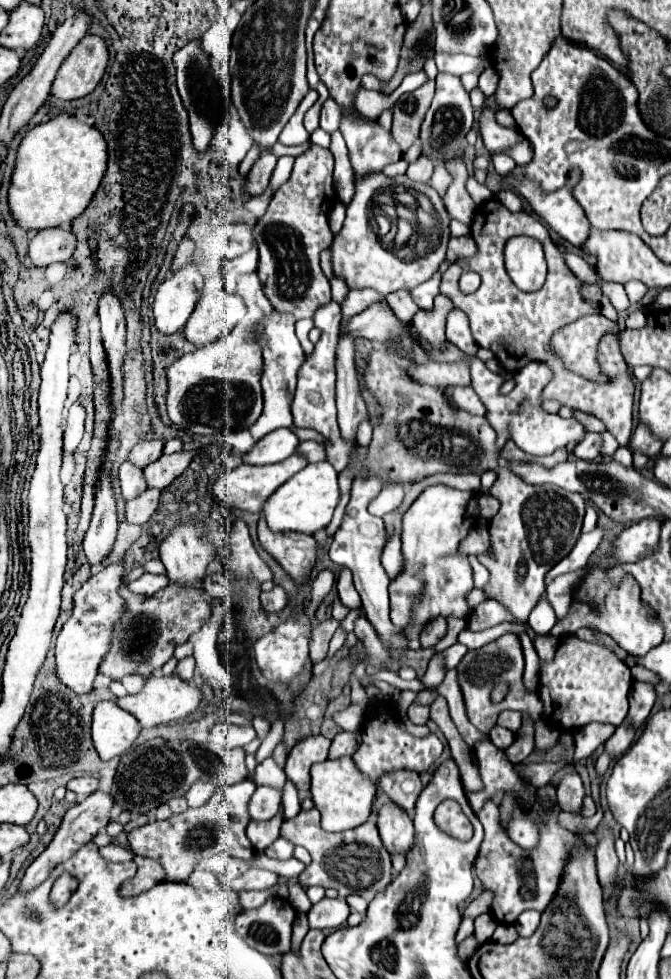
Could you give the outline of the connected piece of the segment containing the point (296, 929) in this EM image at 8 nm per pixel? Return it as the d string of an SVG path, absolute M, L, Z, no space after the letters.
M301 912L295 918L293 924L293 936L291 936L291 952L299 952L299 944L305 938L305 934L309 932L309 924L307 924L307 916Z

